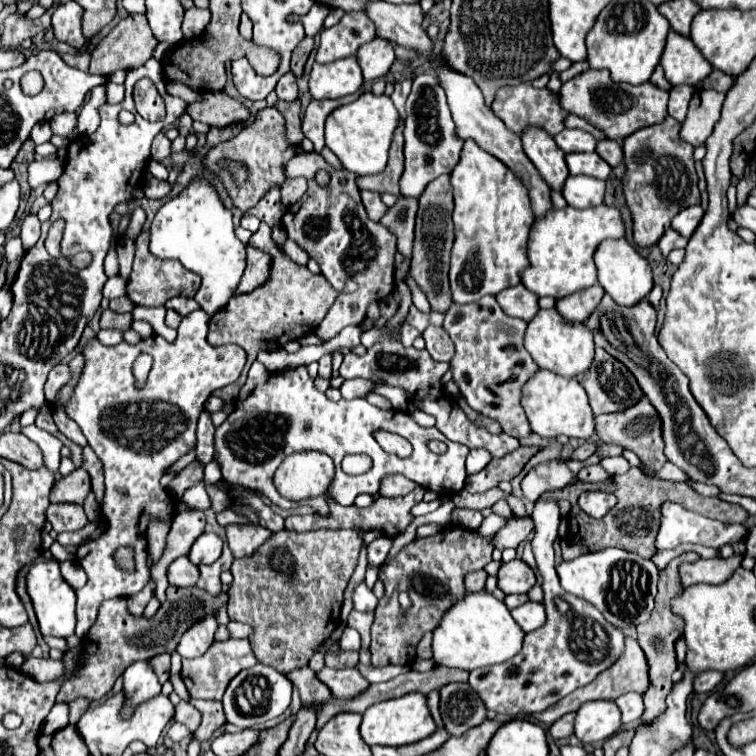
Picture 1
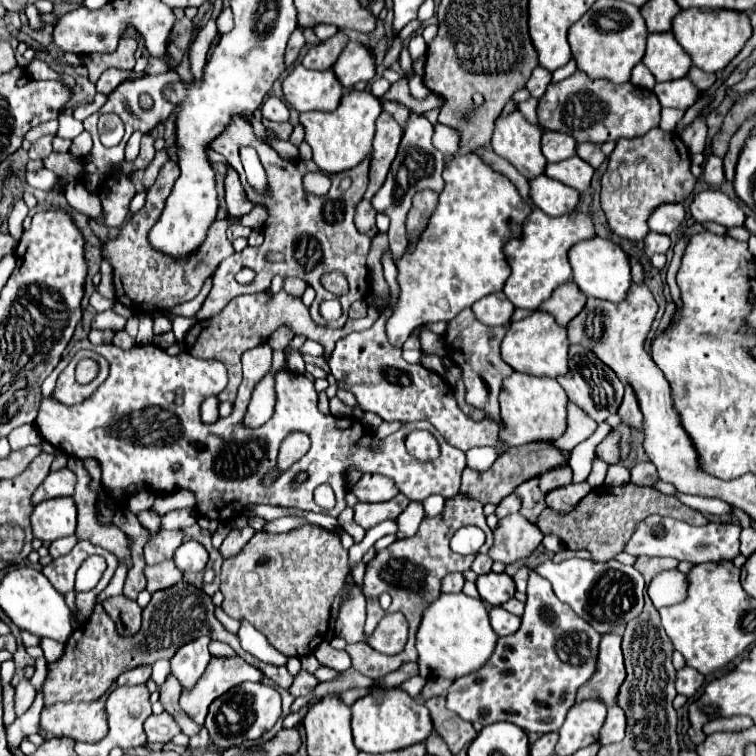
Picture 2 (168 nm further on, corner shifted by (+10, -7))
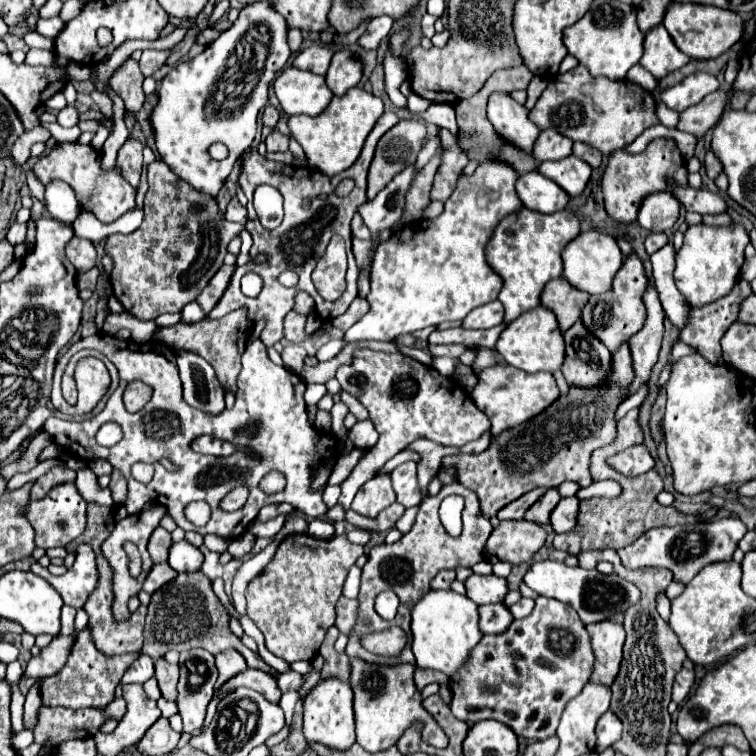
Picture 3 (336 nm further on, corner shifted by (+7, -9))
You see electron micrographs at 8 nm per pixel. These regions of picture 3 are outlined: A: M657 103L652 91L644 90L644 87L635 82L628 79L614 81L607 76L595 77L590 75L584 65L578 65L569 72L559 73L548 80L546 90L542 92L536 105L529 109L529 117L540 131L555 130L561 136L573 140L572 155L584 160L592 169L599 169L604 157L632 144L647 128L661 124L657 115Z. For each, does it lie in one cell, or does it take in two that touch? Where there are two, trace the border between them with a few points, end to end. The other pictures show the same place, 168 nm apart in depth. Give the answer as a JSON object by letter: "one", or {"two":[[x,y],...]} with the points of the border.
{"A":{"two":[[574,142],[581,141],[587,143],[605,156]]}}

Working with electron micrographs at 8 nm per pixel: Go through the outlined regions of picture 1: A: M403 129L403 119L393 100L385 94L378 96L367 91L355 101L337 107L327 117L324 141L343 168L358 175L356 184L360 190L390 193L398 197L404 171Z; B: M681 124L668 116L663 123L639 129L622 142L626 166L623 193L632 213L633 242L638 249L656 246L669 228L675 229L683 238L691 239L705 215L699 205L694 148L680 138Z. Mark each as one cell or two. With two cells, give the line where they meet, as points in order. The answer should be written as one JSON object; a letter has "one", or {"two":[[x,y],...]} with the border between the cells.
{"A":{"two":[[402,120],[394,131],[388,146],[385,167],[378,173],[358,176]]},"B":{"two":[[698,205],[694,204],[683,208],[671,220],[672,227]]}}

